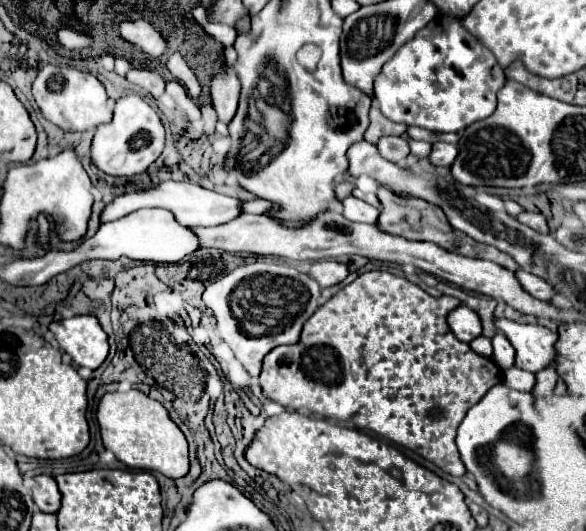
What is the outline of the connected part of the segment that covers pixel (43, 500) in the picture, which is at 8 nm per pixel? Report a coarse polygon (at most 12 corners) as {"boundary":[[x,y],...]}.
{"boundary":[[37,475],[33,501],[45,513],[57,513],[61,493],[49,475]]}

